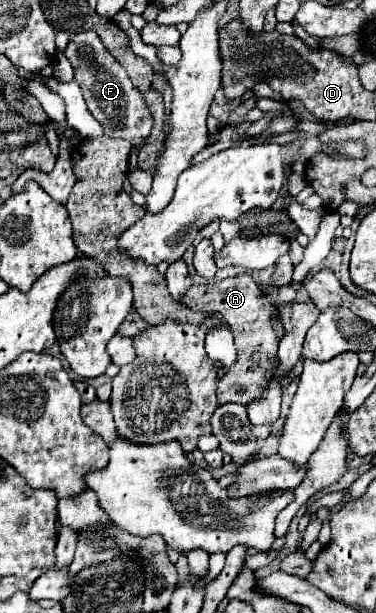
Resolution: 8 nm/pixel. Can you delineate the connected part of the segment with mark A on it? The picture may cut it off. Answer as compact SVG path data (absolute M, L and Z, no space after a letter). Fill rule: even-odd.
M247 273L229 277L217 283L209 283L209 285L191 285L187 293L181 297L181 303L193 311L221 315L229 323L229 329L235 337L237 361L217 383L217 399L221 403L231 401L231 403L249 405L269 387L273 375L277 373L279 335L275 329L275 317L281 321L281 315L277 313L279 309L275 303L265 303L263 299L265 295L261 287Z

